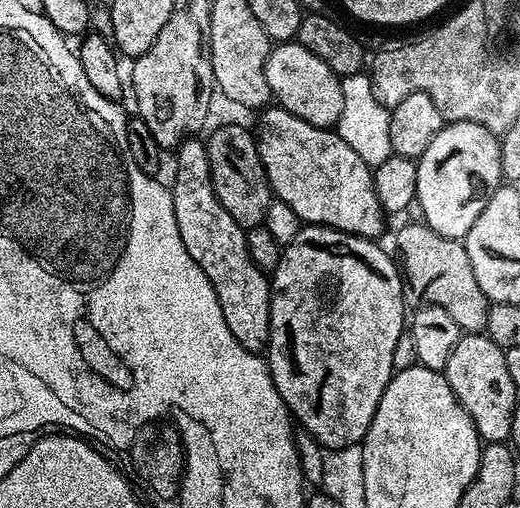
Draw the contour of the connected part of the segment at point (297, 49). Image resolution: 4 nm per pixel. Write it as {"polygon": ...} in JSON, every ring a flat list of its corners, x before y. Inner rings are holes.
{"polygon":[[296,41,278,42,270,50,265,72,270,96,286,111,316,127,336,128,343,113,341,79,315,53]]}

